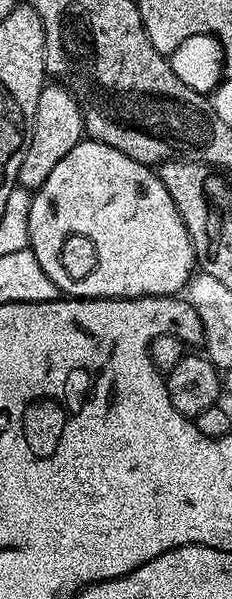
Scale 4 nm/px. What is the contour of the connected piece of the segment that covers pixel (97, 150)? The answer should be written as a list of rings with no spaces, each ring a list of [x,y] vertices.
[[[81,140],[74,148],[70,148],[70,152],[66,152],[66,156],[62,156],[62,160],[58,160],[58,164],[54,164],[54,172],[50,172],[50,176],[46,176],[46,184],[42,184],[32,194],[28,244],[43,271],[57,286],[59,293],[73,298],[147,298],[150,294],[176,296],[187,287],[188,280],[192,277],[194,267],[197,265],[196,253],[192,247],[190,236],[186,232],[186,224],[182,220],[170,192],[166,192],[159,173],[155,169],[145,166],[143,162],[118,152],[118,148],[110,148],[106,144],[91,140]]]

